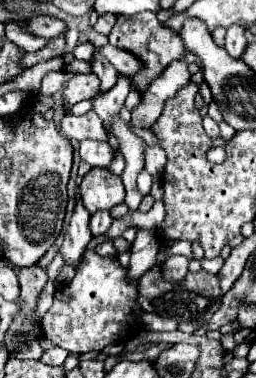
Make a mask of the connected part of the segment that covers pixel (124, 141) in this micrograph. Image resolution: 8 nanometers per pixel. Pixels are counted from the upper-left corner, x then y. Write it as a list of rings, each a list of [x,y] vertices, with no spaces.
[[[118,114],[112,118],[110,130],[118,138],[120,152],[126,160],[126,168],[122,172],[122,182],[126,186],[126,200],[124,202],[130,206],[130,210],[136,210],[140,200],[142,200],[142,194],[136,190],[136,178],[144,170],[144,148],[146,148],[146,144],[140,136],[136,136],[130,130],[130,122],[124,122]]]

